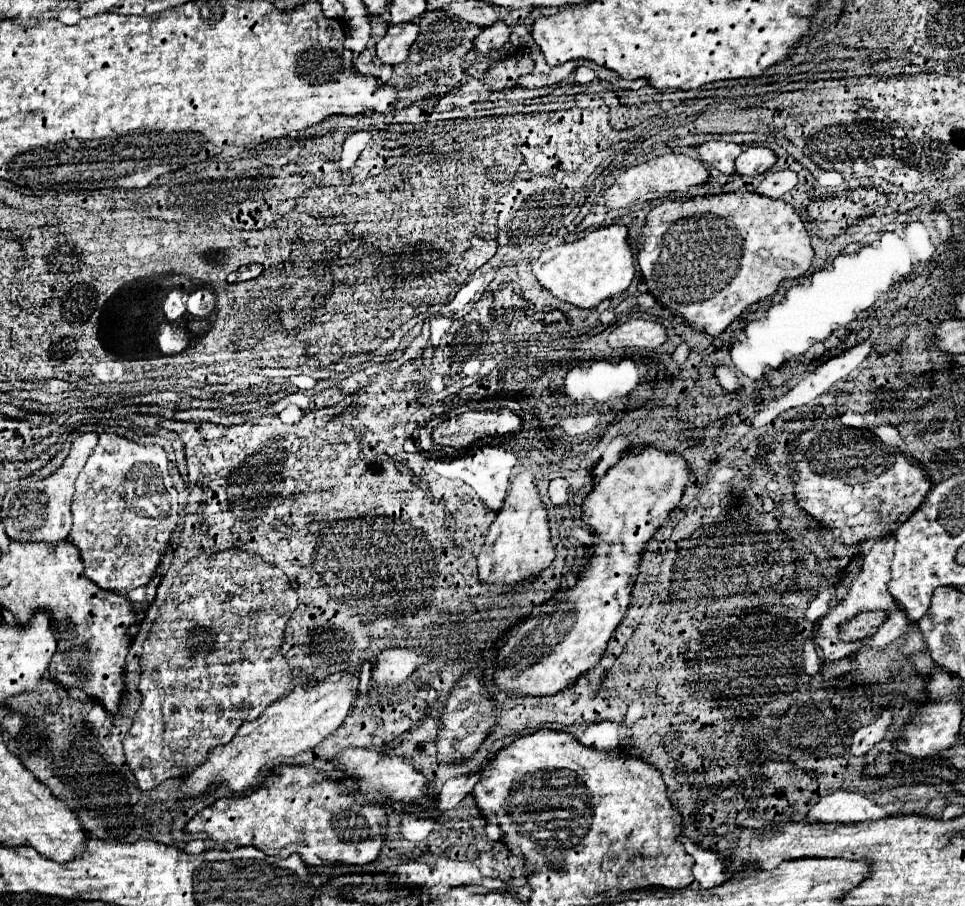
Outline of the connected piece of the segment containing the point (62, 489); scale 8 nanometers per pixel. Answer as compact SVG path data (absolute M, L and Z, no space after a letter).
M80 433L76 441L70 445L68 457L64 459L62 467L54 471L50 477L32 481L24 487L14 487L8 489L4 495L4 505L2 513L6 517L4 527L6 535L14 541L46 541L46 543L58 543L68 537L72 529L72 513L70 513L70 503L74 495L74 481L80 473L80 467L84 467L88 455L92 453L94 445L98 443L96 433Z

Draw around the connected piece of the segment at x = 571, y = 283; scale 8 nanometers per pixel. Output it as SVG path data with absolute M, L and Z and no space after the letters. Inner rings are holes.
M610 225L600 227L586 237L552 247L540 255L534 265L534 277L542 287L546 287L558 299L590 309L610 299L622 291L626 291L634 279L634 257L628 243L628 227L624 225Z

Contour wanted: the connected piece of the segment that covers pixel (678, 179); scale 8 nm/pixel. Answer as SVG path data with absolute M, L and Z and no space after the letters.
M666 153L666 155L660 155L656 159L650 159L642 165L636 165L628 171L624 171L616 183L604 193L606 197L606 205L610 209L616 209L616 207L632 207L632 205L640 205L644 201L650 201L650 199L658 199L658 197L664 197L666 193L672 193L672 191L686 191L690 187L696 187L696 185L704 185L708 181L708 165L704 161L698 161L698 159L692 159L688 155L682 155L682 153Z

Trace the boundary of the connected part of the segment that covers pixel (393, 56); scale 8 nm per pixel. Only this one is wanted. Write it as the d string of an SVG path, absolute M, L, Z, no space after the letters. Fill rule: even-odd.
M416 23L392 25L388 33L376 45L376 57L386 65L398 65L406 61L410 47L418 35L420 27Z

